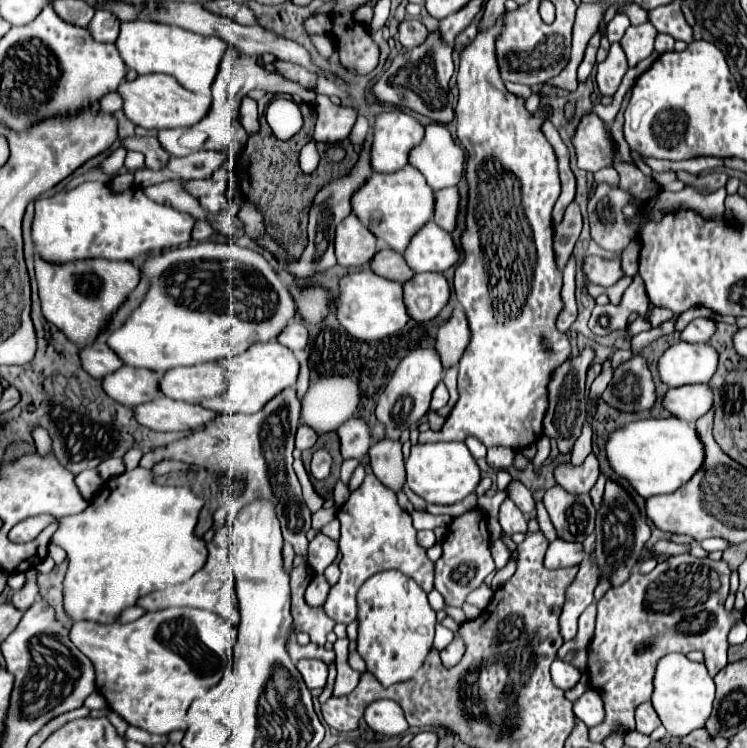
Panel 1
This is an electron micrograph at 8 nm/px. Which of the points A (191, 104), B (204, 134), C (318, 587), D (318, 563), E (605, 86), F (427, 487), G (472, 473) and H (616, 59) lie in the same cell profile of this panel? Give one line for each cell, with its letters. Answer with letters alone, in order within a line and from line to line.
A
B
C
D
E H
F G

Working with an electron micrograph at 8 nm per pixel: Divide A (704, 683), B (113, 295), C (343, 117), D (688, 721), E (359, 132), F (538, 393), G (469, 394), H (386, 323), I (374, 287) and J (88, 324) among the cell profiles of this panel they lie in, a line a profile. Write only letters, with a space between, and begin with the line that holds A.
A D
B J
C
E
F G
H I

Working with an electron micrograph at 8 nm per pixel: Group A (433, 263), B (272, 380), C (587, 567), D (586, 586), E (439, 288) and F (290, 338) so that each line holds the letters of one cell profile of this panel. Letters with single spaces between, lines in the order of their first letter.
A
B
C D
E
F

